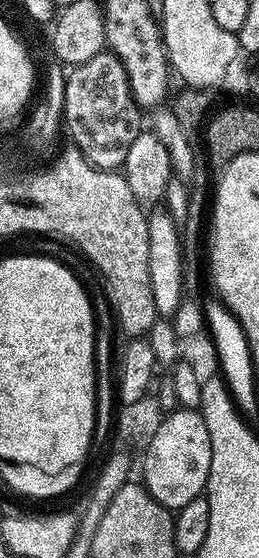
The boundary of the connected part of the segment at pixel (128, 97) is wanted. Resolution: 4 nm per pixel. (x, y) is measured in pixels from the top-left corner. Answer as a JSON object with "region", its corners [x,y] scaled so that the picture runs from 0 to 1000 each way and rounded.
{"region":[[[405,91],[363,99],[363,106],[332,106],[332,113],[290,118],[251,136],[251,185],[243,199],[239,231],[274,258],[301,269],[351,296],[375,303],[459,305],[475,297],[502,269],[502,260],[529,246],[533,228],[548,197],[510,174],[502,149],[471,113],[436,99],[429,91]]]}

